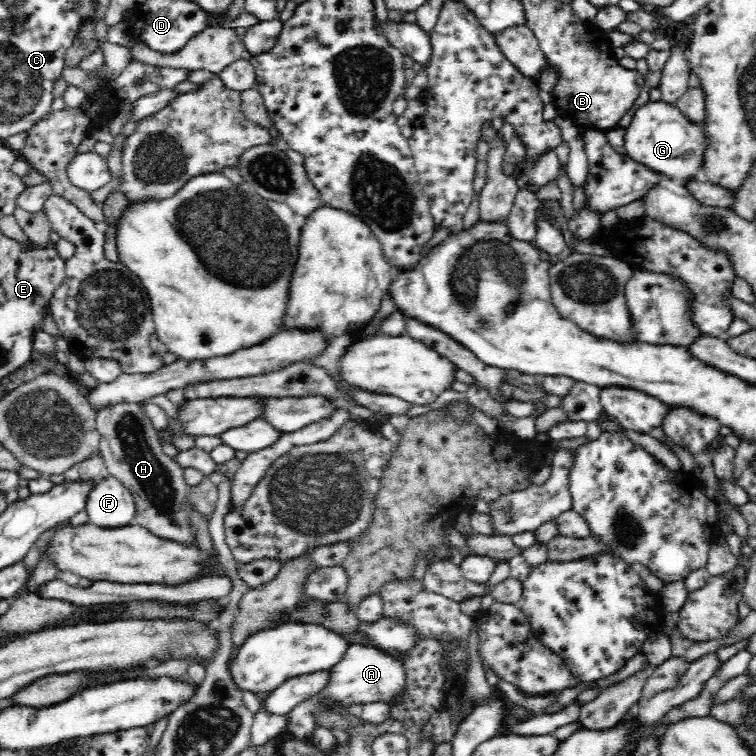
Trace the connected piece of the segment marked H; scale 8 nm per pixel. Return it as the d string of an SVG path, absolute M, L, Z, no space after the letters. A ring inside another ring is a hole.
M122 402L97 412L101 456L108 466L108 472L133 496L135 525L147 529L148 533L158 538L192 546L195 538L188 527L189 516L183 510L190 487L182 480L182 467L162 451L156 438L157 431L144 414L147 406L147 403Z

